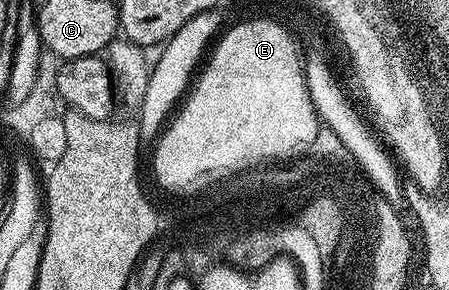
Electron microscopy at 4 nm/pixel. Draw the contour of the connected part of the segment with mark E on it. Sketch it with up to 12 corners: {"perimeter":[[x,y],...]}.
{"perimeter":[[273,18],[216,41],[158,185],[304,157],[319,117]]}

